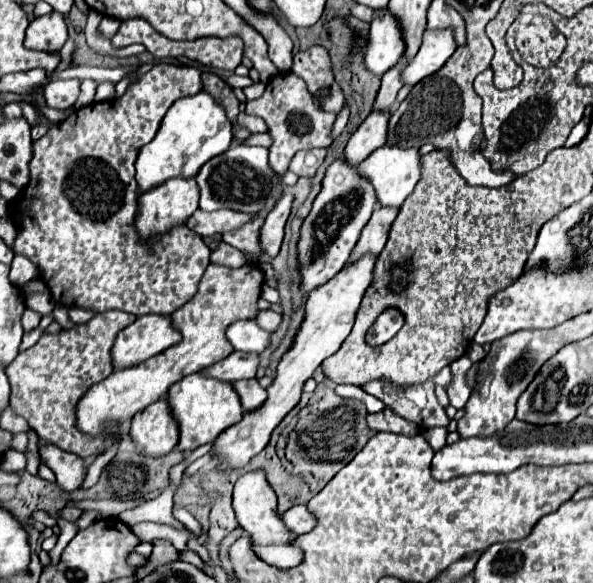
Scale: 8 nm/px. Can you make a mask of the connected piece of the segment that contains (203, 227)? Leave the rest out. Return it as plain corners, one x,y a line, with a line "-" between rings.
197,210
189,216
187,220
187,228
193,230
195,234
207,238
207,236
217,236
225,230
235,230
237,226
241,226
241,222
247,222
249,218
253,218
251,214
235,214
233,210
217,210
217,212
203,212

